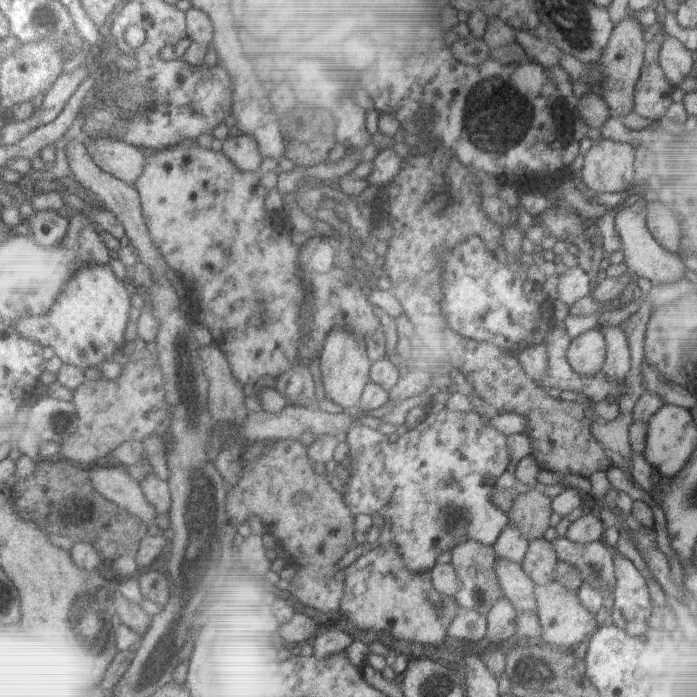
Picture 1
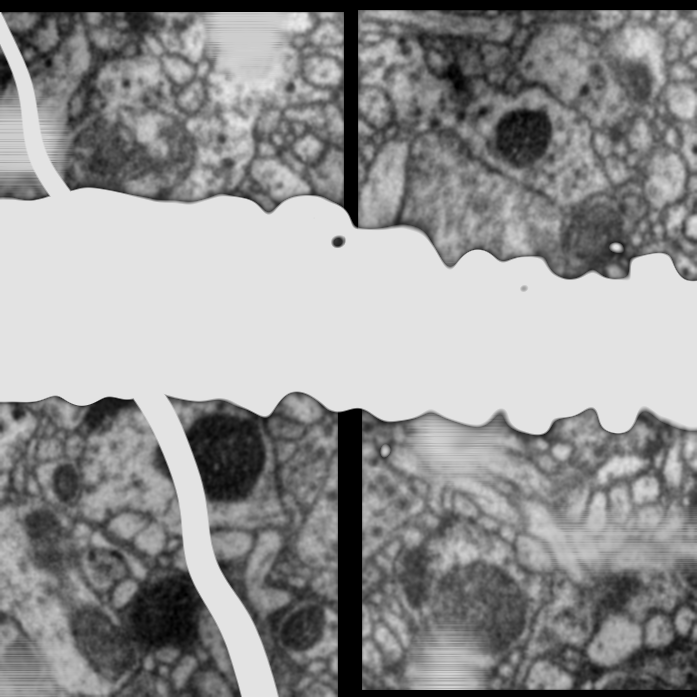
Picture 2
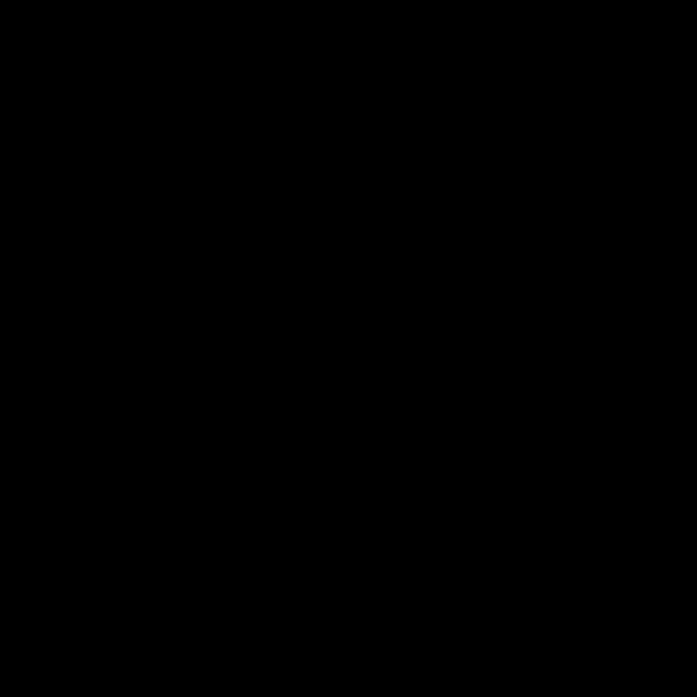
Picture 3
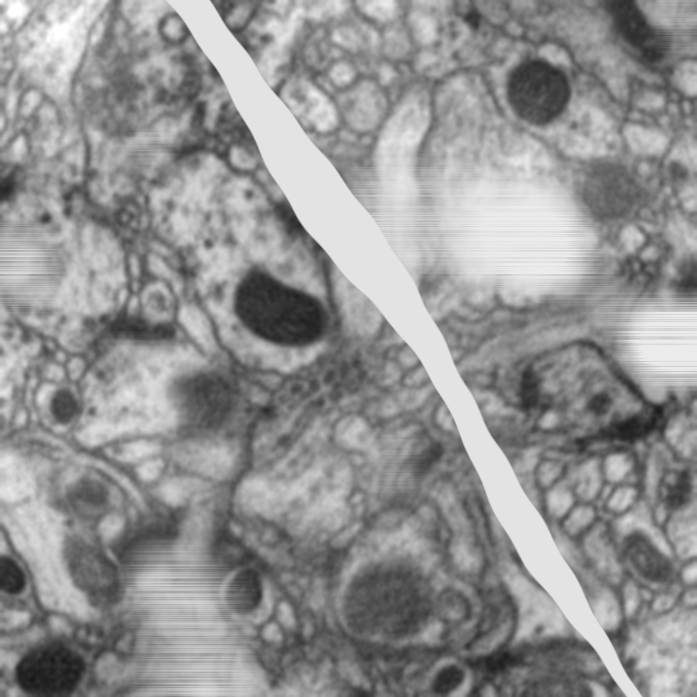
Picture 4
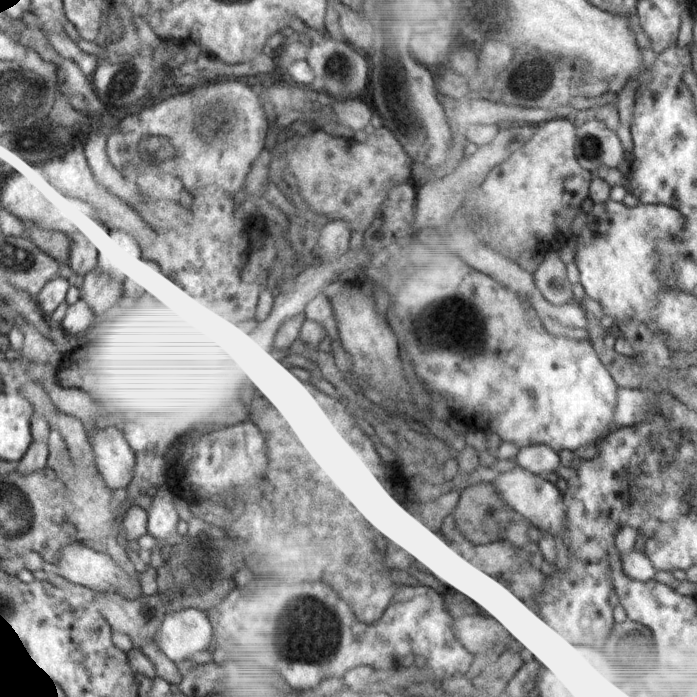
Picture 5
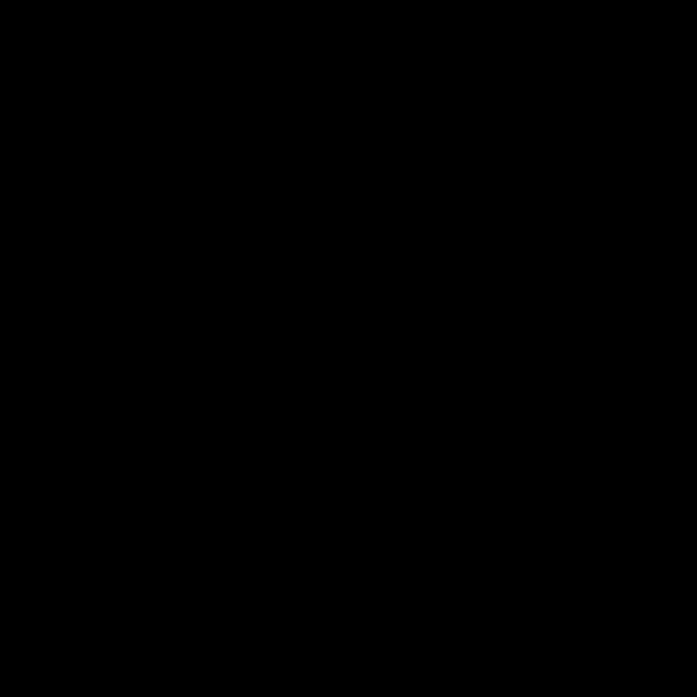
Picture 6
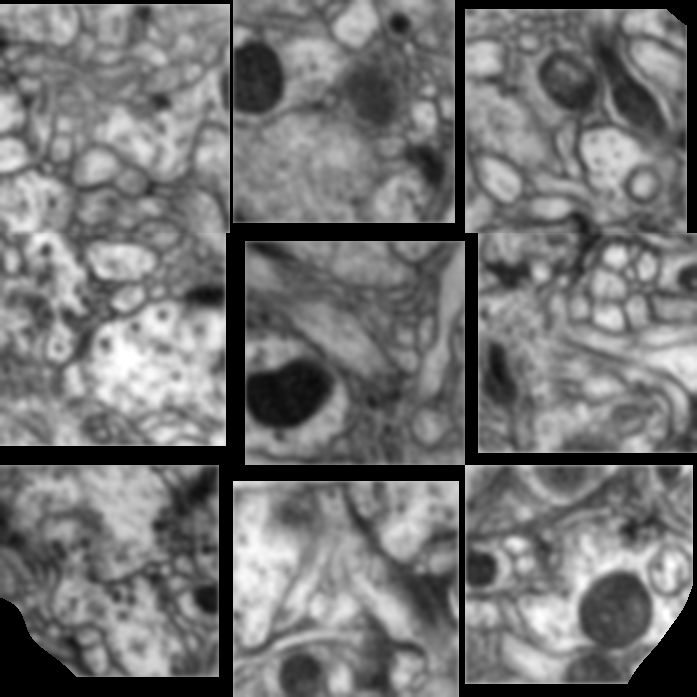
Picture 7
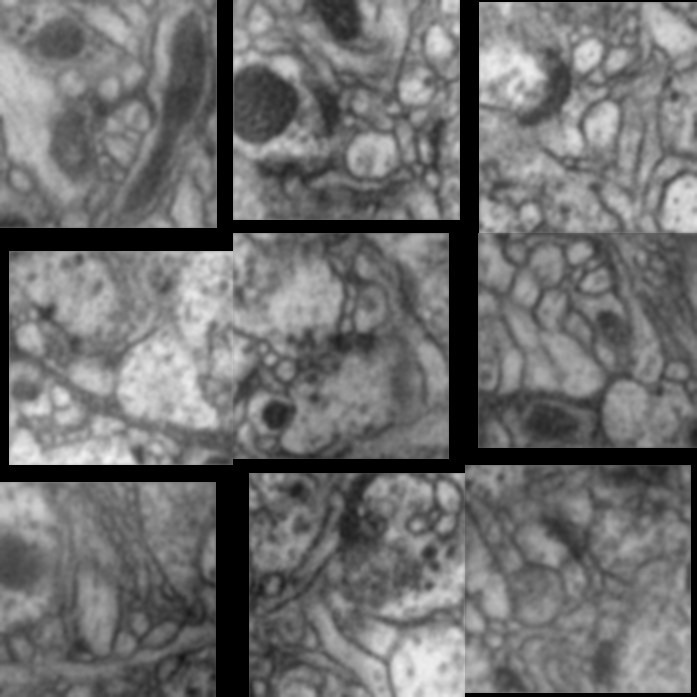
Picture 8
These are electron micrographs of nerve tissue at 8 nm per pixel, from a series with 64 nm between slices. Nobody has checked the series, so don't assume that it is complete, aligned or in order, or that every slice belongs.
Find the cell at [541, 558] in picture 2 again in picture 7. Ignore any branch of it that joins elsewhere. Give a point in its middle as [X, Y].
[597, 388]

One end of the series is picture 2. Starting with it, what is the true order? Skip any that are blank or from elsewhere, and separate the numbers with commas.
2, 4, 7, 5, 8, 1

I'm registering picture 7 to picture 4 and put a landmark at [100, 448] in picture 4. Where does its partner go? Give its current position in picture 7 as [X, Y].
[269, 633]

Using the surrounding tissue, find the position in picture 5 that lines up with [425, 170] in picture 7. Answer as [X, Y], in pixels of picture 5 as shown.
[185, 475]

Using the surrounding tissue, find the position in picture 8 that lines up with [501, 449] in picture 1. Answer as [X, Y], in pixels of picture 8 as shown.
[515, 218]

